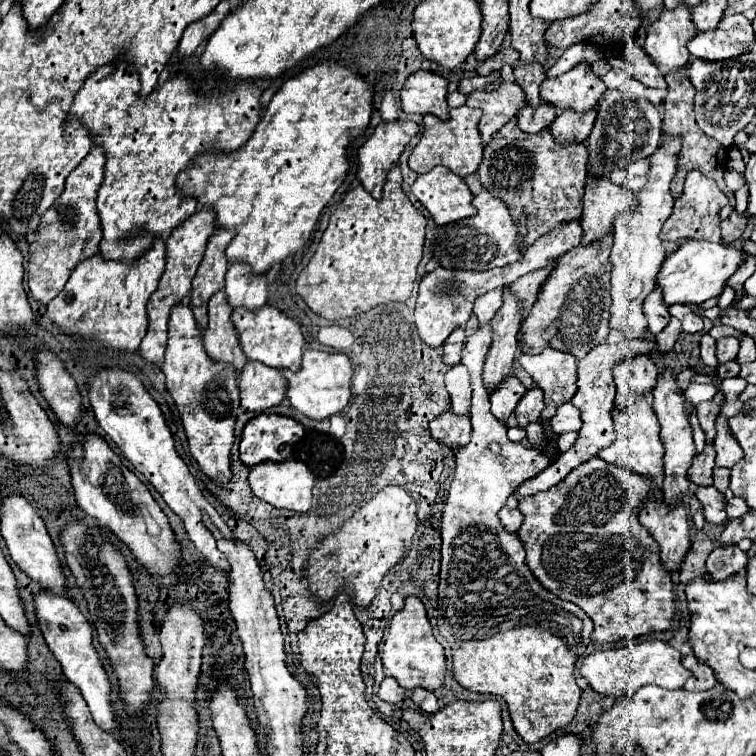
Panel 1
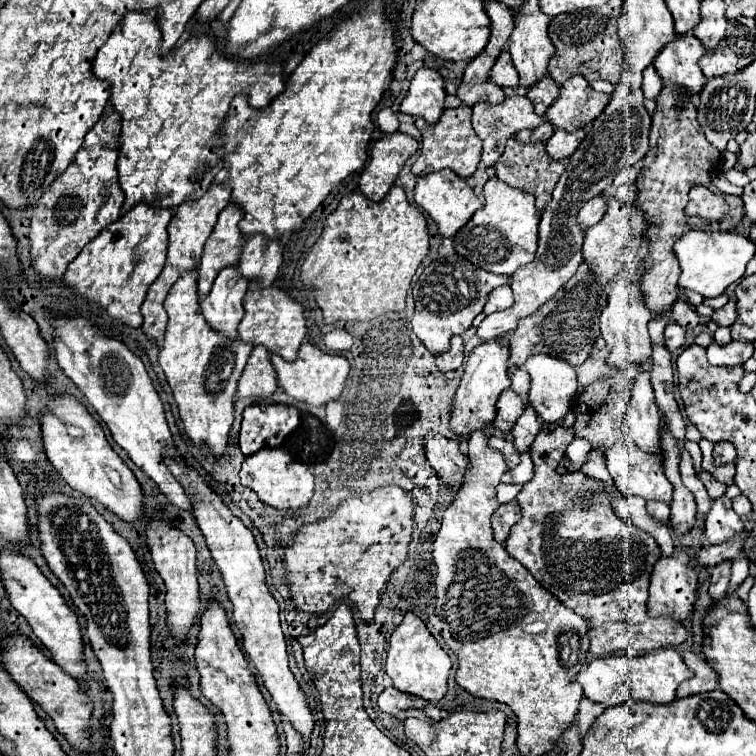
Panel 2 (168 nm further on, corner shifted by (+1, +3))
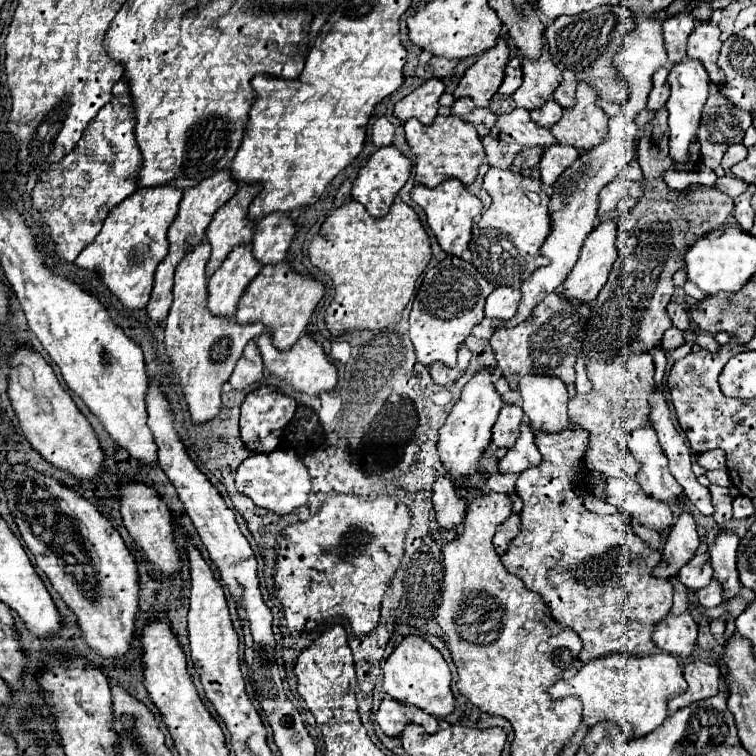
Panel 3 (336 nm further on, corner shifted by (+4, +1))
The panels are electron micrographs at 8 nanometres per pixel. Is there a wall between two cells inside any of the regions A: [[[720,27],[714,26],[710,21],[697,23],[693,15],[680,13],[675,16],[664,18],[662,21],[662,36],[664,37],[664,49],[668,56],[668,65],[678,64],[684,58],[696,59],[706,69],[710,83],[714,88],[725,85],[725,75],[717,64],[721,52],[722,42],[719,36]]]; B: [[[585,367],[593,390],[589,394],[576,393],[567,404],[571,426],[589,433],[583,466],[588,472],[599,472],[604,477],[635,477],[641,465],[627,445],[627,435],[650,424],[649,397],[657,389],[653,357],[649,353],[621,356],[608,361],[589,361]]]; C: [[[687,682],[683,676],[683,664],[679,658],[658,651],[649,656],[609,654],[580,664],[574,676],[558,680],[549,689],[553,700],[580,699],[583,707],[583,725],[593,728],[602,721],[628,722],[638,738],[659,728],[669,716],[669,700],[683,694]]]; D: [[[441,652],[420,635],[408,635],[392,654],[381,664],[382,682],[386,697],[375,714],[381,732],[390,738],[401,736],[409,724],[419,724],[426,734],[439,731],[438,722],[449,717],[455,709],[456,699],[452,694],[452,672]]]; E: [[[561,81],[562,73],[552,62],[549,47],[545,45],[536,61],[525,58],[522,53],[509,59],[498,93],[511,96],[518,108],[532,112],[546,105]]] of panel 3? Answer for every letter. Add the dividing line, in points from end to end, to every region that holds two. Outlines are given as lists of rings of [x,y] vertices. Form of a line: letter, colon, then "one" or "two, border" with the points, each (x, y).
A: two, border (696, 22), (686, 40), (687, 56)
B: one
C: one
D: two, border (386, 696), (392, 697), (398, 702), (418, 707), (426, 713), (434, 715), (439, 720)
E: two, border (518, 57), (520, 58), (522, 81), (511, 96)

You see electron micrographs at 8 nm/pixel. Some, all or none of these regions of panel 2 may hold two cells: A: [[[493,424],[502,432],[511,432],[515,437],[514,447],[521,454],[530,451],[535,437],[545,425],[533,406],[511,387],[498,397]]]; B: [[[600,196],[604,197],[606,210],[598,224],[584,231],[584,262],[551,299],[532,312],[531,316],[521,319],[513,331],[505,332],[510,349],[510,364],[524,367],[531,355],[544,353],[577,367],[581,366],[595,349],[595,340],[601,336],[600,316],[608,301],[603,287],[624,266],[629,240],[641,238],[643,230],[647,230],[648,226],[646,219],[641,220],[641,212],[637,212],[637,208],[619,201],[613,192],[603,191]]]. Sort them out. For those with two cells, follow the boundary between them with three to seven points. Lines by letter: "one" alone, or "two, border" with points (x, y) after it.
A: two, border (527, 404), (516, 418), (511, 430)
B: two, border (584, 261), (588, 263), (596, 279), (603, 285)

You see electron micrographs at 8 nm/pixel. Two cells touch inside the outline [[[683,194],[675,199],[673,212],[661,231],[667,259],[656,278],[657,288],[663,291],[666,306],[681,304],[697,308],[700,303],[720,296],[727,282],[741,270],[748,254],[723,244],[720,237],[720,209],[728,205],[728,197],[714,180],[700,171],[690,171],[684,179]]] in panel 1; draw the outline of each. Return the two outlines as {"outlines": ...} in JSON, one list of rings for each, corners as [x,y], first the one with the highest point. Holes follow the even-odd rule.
{"outlines":[[[[690,171],[684,180],[683,194],[674,200],[673,212],[661,231],[662,242],[668,253],[679,248],[685,238],[723,243],[720,237],[720,209],[728,205],[728,197],[718,188],[714,180],[702,175],[700,171]]],[[[685,238],[676,250],[667,254],[662,263],[661,271],[656,278],[657,288],[663,291],[666,306],[681,304],[697,308],[700,303],[720,296],[727,282],[741,270],[748,254],[743,249],[736,249],[726,244]]]]}

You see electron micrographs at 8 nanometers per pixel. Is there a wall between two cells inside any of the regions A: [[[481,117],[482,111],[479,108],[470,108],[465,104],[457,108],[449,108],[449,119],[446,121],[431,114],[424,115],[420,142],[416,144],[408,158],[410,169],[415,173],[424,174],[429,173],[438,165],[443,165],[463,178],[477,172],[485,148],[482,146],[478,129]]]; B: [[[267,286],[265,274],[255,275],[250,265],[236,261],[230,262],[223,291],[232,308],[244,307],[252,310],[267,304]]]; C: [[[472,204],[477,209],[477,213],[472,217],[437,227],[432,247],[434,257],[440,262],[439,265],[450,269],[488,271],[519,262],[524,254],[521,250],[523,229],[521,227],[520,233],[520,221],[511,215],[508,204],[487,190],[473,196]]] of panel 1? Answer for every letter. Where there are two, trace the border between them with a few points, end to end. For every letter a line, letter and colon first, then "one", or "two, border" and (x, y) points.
A: one
B: one
C: one

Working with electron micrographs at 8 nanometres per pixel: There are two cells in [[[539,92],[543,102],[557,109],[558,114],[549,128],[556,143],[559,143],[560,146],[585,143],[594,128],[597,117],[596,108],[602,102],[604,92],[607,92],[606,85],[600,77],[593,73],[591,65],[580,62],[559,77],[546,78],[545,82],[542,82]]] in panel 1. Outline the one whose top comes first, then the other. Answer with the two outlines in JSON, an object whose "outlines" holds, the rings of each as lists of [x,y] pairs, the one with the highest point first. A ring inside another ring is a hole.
{"outlines":[[[[580,62],[559,77],[546,78],[539,89],[540,97],[557,112],[595,110],[602,102],[606,85],[593,73],[591,65]]],[[[596,109],[585,112],[572,110],[559,112],[550,124],[549,131],[560,146],[585,143],[594,128],[596,117]]]]}

